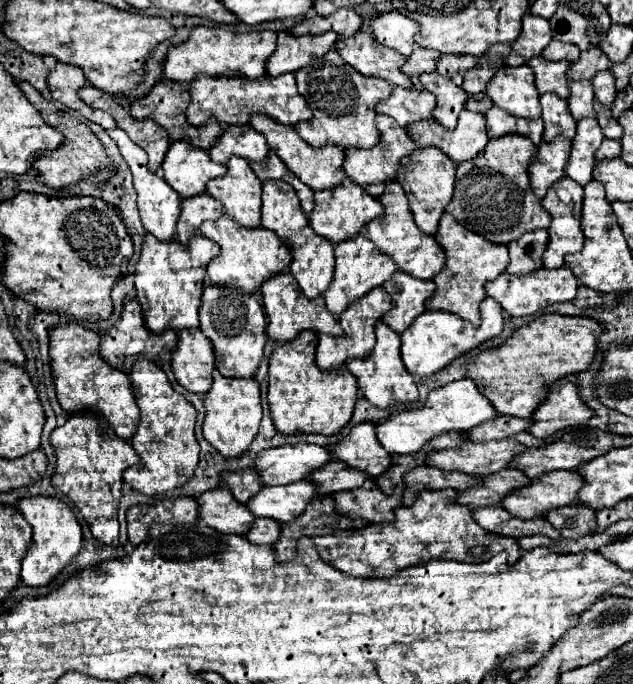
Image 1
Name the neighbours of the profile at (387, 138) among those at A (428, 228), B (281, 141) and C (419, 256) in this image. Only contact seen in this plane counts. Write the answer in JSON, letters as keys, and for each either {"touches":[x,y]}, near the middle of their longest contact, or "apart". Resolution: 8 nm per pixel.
{"A":{"touches":[402,163]},"B":{"touches":[343,166]},"C":{"touches":[386,187]}}

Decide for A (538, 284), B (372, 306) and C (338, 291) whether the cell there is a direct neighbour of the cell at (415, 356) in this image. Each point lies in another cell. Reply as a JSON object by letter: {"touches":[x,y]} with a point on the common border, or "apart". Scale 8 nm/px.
{"A":{"touches":[498,303]},"B":"apart","C":"apart"}

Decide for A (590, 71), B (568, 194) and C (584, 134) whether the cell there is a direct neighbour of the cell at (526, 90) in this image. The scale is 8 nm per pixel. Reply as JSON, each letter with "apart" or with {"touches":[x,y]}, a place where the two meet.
{"A":"apart","B":"apart","C":"apart"}

